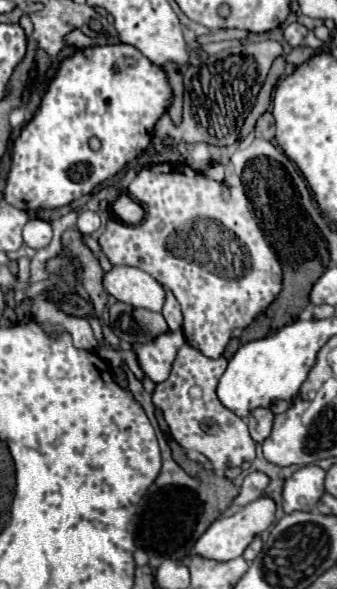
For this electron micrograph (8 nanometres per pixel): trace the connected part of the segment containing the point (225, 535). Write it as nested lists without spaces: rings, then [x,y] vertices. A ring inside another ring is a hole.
[[[260,496],[258,500],[246,504],[240,512],[236,512],[230,518],[218,518],[194,544],[194,554],[202,558],[212,558],[216,562],[228,562],[232,558],[242,556],[242,552],[248,548],[248,544],[254,540],[256,534],[264,532],[274,522],[274,502],[266,496]]]

